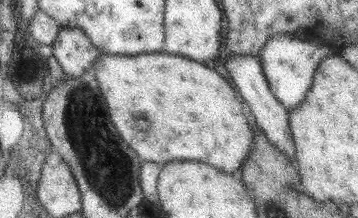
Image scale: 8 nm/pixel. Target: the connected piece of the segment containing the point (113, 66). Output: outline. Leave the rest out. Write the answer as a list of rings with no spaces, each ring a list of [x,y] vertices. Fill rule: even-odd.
[[[103,53],[95,62],[96,77],[108,103],[112,121],[121,136],[144,161],[165,165],[173,161],[201,161],[232,174],[243,170],[254,145],[255,127],[243,114],[235,85],[227,82],[211,64],[168,53],[113,56]]]

